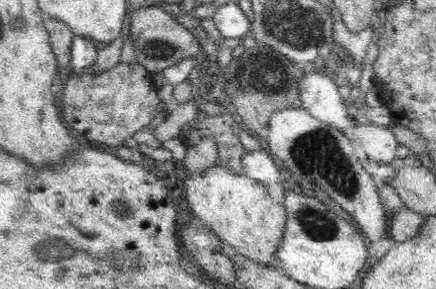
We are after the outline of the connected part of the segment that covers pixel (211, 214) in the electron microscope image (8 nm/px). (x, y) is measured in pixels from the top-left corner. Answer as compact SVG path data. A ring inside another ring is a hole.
M215 163L203 172L190 175L184 182L185 198L191 207L194 216L202 220L202 224L211 226L211 231L217 235L221 242L234 246L242 255L249 257L263 265L275 265L281 268L276 255L281 242L282 234L285 230L286 210L284 204L279 203L276 197L269 195L266 185L249 175L233 173L229 167Z

